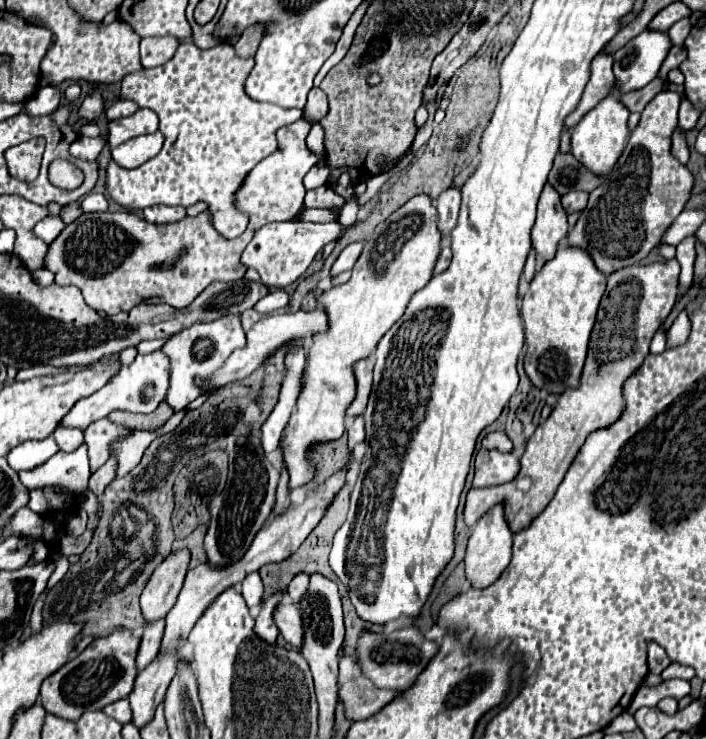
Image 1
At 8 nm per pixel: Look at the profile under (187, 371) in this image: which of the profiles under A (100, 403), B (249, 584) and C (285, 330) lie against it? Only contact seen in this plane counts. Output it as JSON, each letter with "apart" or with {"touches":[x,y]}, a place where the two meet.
{"A":{"touches":[167,371]},"B":"apart","C":{"touches":[228,358]}}

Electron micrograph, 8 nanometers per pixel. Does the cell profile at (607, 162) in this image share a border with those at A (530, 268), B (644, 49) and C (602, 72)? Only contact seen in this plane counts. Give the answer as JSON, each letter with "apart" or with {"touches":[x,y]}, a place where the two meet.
{"A":"apart","B":{"touches":[619,85]},"C":{"touches":[594,106]}}

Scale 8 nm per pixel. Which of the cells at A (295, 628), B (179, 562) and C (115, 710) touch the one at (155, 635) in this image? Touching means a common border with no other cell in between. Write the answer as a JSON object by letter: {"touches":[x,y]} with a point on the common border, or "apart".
{"A":"apart","B":{"touches":[155,620]},"C":"apart"}

